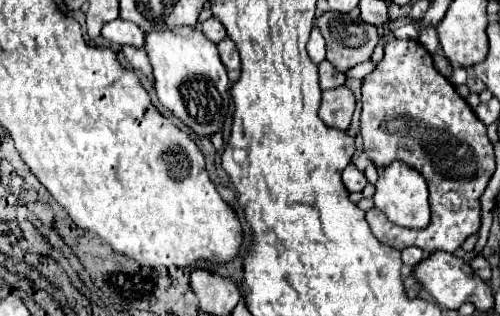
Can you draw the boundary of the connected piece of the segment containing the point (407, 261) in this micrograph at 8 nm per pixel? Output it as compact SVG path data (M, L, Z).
M404 247L402 251L402 261L408 267L414 267L416 263L420 263L424 259L424 251L420 251L420 247Z

